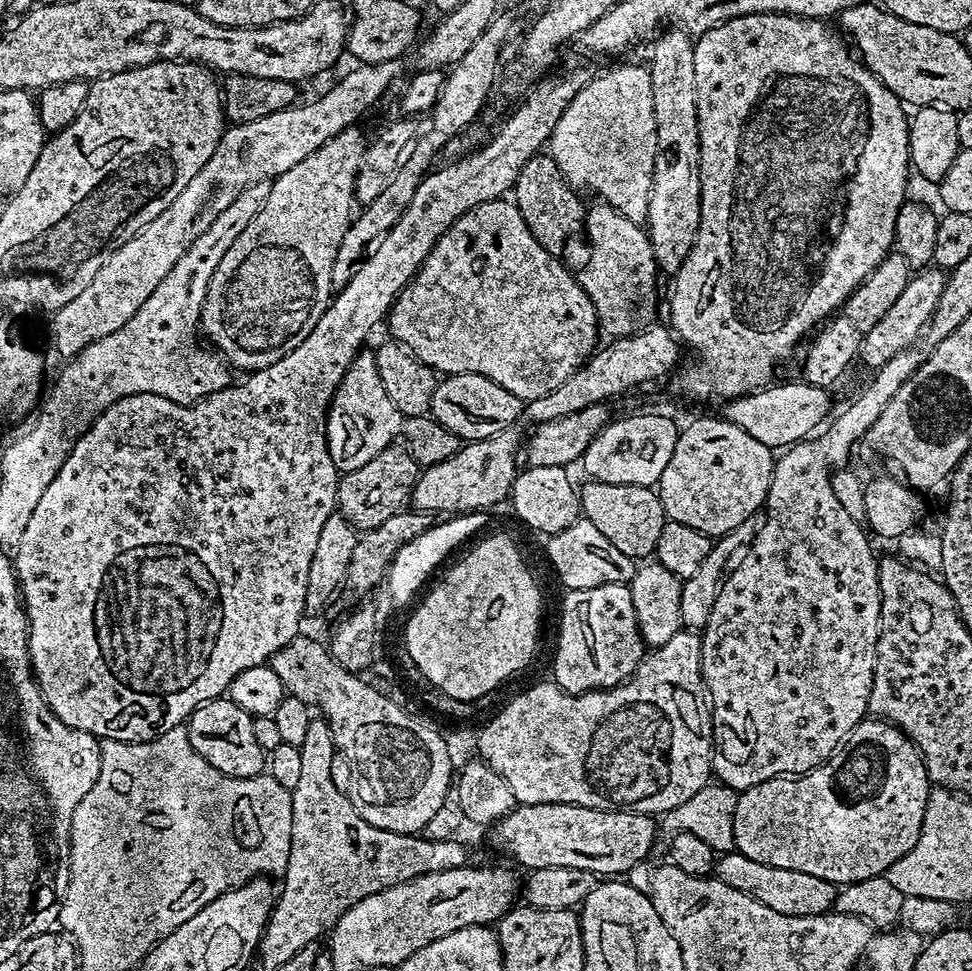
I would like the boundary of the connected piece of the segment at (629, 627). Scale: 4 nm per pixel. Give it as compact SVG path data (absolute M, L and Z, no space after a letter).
M627 584L573 588L560 612L560 637L552 660L551 679L568 692L613 688L631 676L646 655L646 643L635 614L632 589Z

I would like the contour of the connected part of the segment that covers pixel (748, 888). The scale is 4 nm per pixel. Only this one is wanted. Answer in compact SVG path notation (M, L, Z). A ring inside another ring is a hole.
M735 850L725 852L717 859L714 876L715 879L726 882L726 886L734 886L734 890L742 890L742 894L758 898L758 902L770 906L770 910L791 916L822 916L825 912L833 911L838 891L837 885L826 882L826 878L802 874L802 870L766 866L766 862L754 862L754 858L746 858L746 854Z

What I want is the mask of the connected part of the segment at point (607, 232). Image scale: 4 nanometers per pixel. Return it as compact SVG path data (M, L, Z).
M599 203L586 212L586 237L592 253L576 277L596 308L601 331L610 338L631 336L657 321L660 267L647 231L614 205Z

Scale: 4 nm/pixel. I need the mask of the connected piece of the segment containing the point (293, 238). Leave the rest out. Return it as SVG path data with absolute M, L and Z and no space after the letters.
M356 126L342 130L326 146L314 150L310 158L302 158L298 166L290 166L286 174L277 176L272 181L266 206L234 238L234 246L222 254L222 262L218 262L206 290L199 331L208 335L213 340L211 343L230 358L233 369L241 368L241 373L251 374L278 362L278 358L286 358L318 326L318 318L322 318L332 303L334 258L338 246L342 246L342 236L354 219L356 179L364 162L366 139L360 130Z

